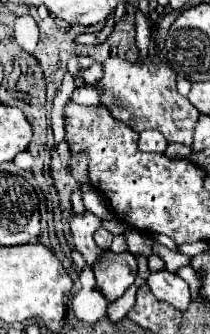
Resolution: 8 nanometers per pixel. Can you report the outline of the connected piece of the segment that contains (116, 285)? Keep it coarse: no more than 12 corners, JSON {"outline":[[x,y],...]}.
{"outline":[[105,251],[93,265],[97,289],[119,299],[137,277],[131,253]]}

